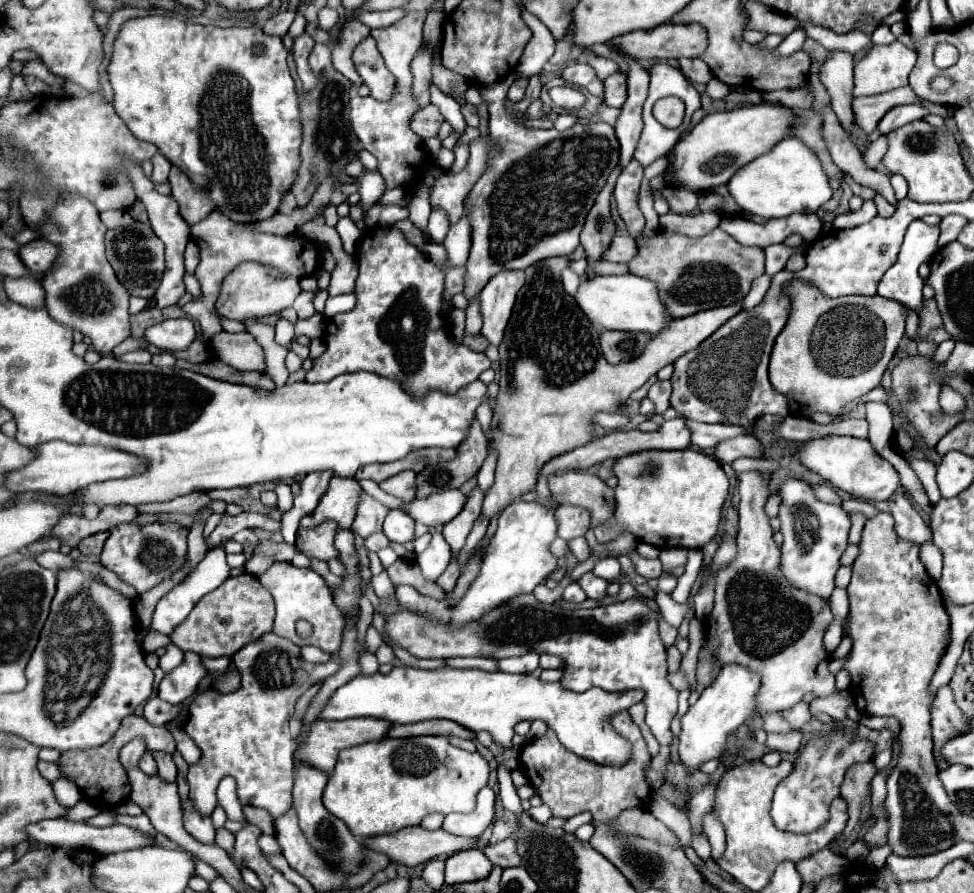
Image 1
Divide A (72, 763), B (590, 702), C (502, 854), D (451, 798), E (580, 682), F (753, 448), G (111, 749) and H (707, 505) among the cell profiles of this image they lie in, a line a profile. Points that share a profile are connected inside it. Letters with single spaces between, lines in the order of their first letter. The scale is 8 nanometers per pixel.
A G
B
C
D
E
F
H

